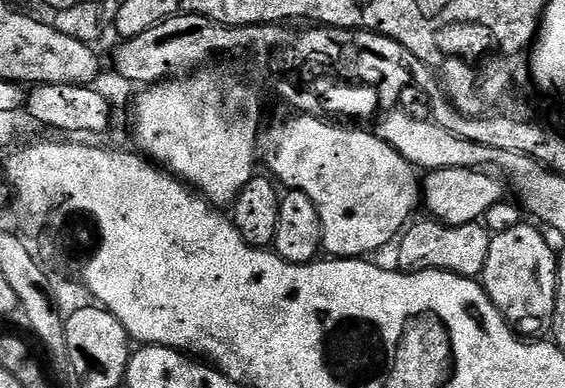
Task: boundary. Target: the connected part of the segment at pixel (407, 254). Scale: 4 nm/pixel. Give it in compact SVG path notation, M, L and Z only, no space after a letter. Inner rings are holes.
M428 221L406 226L397 247L396 270L411 271L450 271L464 279L480 276L487 265L487 249L491 249L491 232L480 222L447 227L443 223Z

